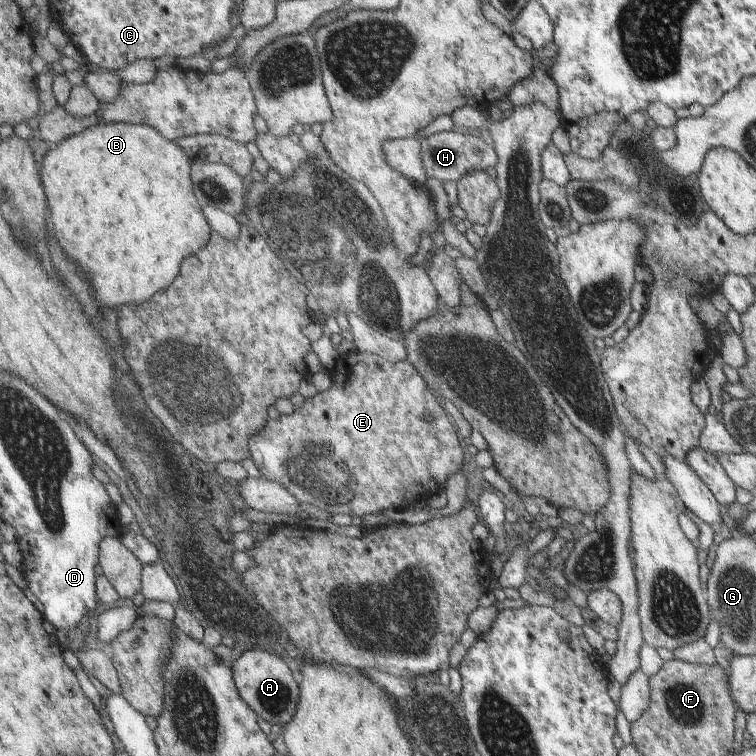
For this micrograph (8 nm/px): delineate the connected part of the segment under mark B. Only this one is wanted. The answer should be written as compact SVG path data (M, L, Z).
M109 122L109 124L103 125L99 123L79 134L73 134L69 138L63 139L56 146L53 145L48 148L40 170L44 191L49 196L49 200L51 200L51 210L53 210L51 220L53 220L55 236L59 238L59 244L63 246L63 250L67 252L67 256L73 262L85 264L85 266L79 266L79 268L89 276L89 282L95 288L97 302L101 302L103 306L119 310L123 306L131 306L133 302L137 302L137 304L149 302L157 292L161 292L165 286L169 286L169 282L177 274L180 274L180 266L183 262L189 256L196 254L197 250L201 250L201 246L205 246L209 242L211 228L209 228L208 220L205 219L203 208L199 208L200 204L197 204L195 192L192 188L192 163L189 161L189 156L185 154L185 150L181 148L180 142L169 142L153 126L129 122Z

